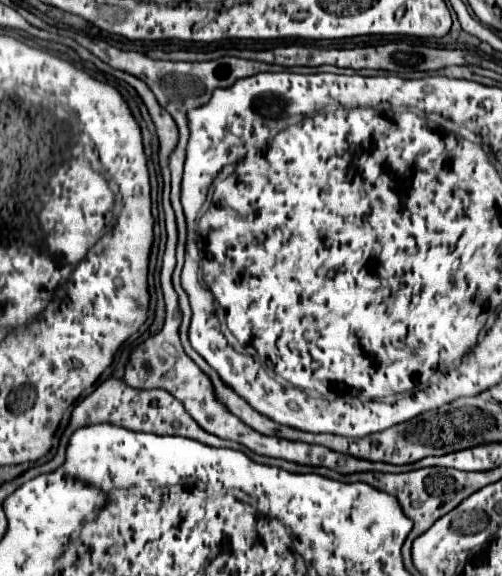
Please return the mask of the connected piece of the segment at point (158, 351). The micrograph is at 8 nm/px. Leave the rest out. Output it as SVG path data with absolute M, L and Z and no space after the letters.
M166 206L166 230L168 230L168 240L166 240L166 250L164 250L164 258L162 258L162 270L160 270L160 286L162 286L162 294L164 294L164 308L166 308L166 316L164 316L164 326L162 330L144 340L140 344L142 352L138 356L138 366L128 366L124 368L124 382L132 388L140 388L140 390L152 390L152 388L162 388L166 392L170 392L176 400L180 400L186 408L186 412L210 434L218 436L218 438L226 438L226 440L234 440L246 448L250 448L256 454L262 456L272 456L272 458L282 458L282 460L290 460L296 464L306 464L306 466L326 466L332 468L336 472L342 474L350 474L350 472L396 472L396 466L392 464L384 464L384 462L370 462L370 460L360 460L360 458L352 458L346 454L338 454L332 452L324 446L314 446L314 444L304 444L304 442L292 442L292 440L282 440L276 436L264 436L264 434L256 434L256 430L252 430L250 426L244 426L244 422L240 422L236 416L228 414L228 410L224 410L224 406L220 406L220 402L214 402L212 398L212 384L206 378L206 374L184 354L180 340L178 340L178 324L180 324L180 310L178 310L178 300L176 300L176 292L172 288L172 270L176 266L176 256L174 256L174 248L176 248L176 220L174 220L174 212L170 206Z

